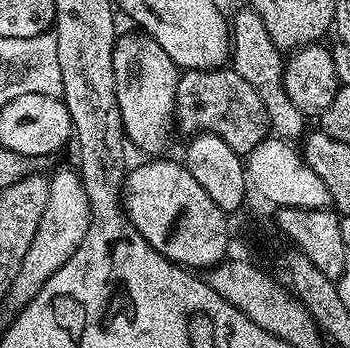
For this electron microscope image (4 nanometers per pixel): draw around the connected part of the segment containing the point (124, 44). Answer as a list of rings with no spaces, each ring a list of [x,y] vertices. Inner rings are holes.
[[[118,34],[113,45],[115,97],[123,117],[125,138],[142,151],[145,157],[161,157],[169,147],[169,134],[175,131],[177,81],[179,69],[151,36]]]

